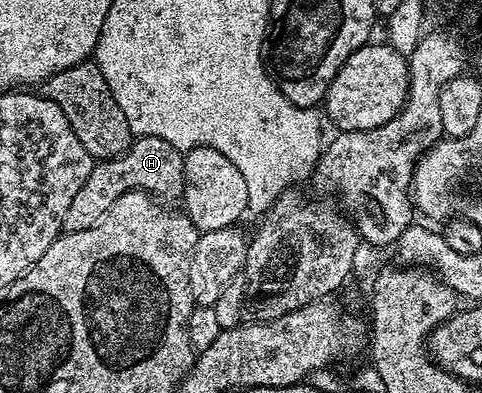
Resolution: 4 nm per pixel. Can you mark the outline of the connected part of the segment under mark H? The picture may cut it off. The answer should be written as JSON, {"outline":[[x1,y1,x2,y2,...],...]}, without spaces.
{"outline":[[136,137,122,155,111,157,109,161,96,161,86,183,82,183,74,203,70,203,66,211,64,232,86,231,86,227,94,227,108,214,110,207,114,207,116,200,131,189,151,191,168,203,179,202,184,196,184,156,181,150,170,147,166,139]]}

